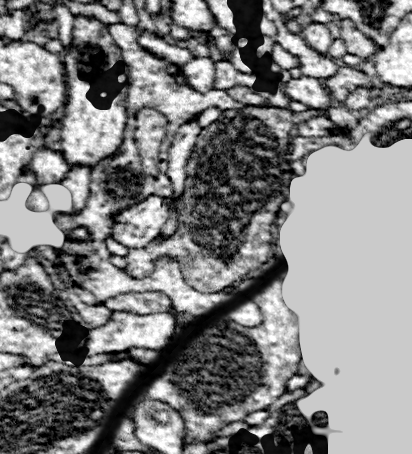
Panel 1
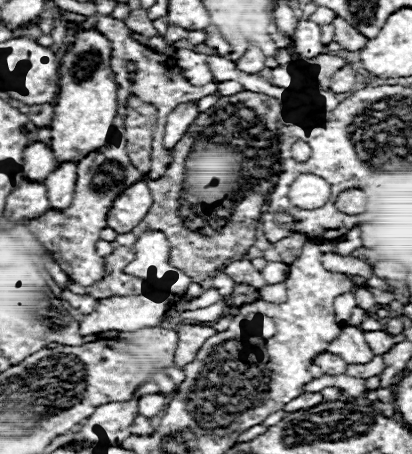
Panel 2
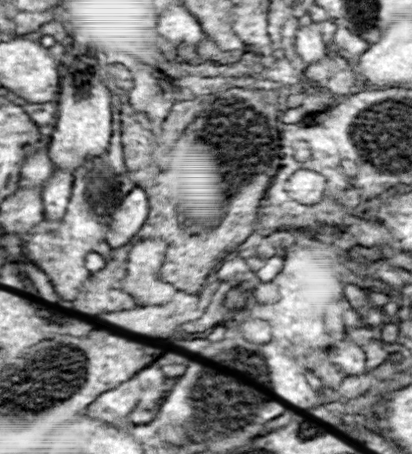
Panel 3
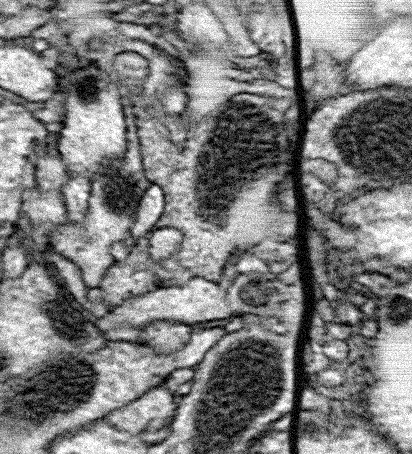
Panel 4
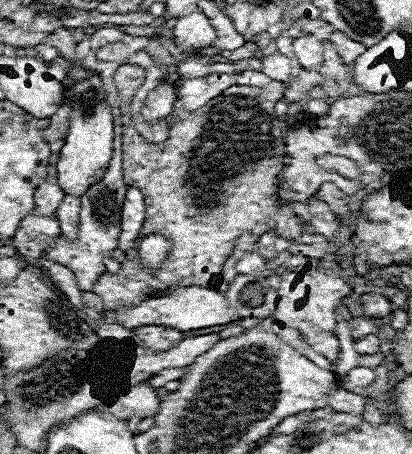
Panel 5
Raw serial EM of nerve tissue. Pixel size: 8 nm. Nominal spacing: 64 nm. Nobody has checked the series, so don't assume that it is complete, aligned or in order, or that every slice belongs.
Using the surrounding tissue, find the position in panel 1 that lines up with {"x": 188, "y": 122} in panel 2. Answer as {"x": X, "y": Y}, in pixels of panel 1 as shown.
{"x": 197, "y": 131}

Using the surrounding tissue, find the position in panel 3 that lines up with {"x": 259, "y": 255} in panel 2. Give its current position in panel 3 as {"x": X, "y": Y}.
{"x": 252, "y": 251}

